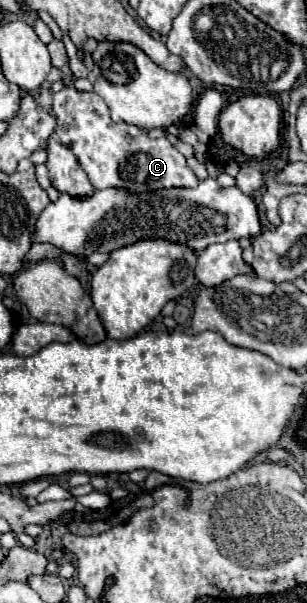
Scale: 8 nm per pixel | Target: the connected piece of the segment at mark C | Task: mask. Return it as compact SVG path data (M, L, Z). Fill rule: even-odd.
M64 86L54 94L56 114L56 136L66 144L78 158L80 166L88 174L94 188L120 186L130 192L146 192L158 188L196 188L198 178L188 166L186 158L166 140L152 140L146 130L114 122L106 102L96 92L80 92L74 86Z

